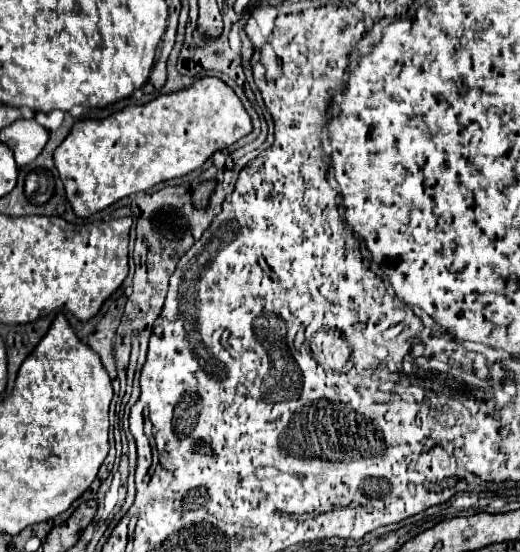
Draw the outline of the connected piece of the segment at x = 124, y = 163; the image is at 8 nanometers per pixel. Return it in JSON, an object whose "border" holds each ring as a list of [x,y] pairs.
{"border":[[[204,77],[182,91],[160,95],[142,107],[130,105],[106,119],[78,121],[62,145],[54,151],[54,163],[74,213],[78,217],[90,217],[92,213],[106,209],[126,195],[150,189],[160,181],[188,175],[190,171],[198,169],[214,151],[230,147],[248,133],[252,133],[252,121],[238,95],[222,79]]]}

